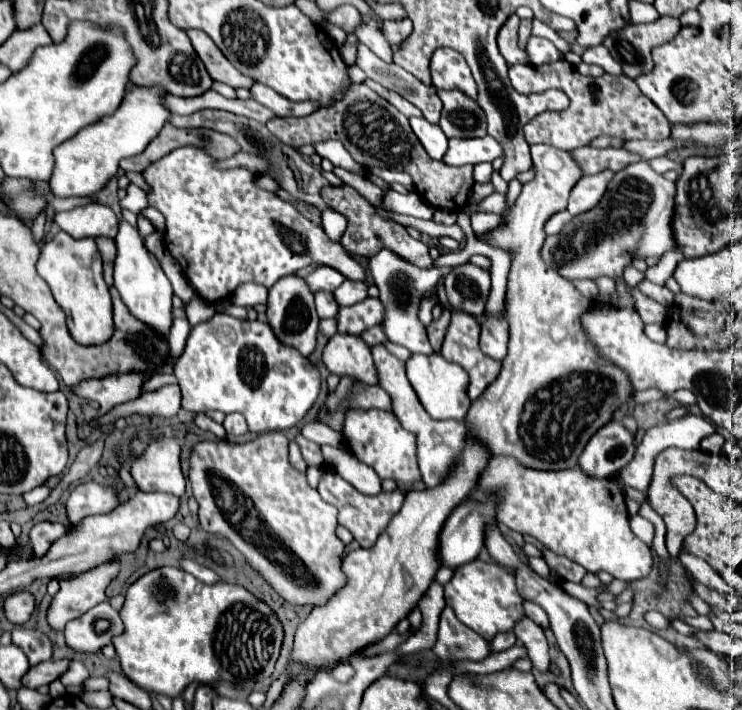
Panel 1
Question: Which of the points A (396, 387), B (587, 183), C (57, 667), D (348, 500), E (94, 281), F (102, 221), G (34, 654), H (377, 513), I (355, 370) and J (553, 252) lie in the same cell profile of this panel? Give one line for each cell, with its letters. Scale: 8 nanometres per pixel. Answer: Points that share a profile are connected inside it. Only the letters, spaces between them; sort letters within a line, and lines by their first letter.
A
B
C
D H
E
F
G
I
J

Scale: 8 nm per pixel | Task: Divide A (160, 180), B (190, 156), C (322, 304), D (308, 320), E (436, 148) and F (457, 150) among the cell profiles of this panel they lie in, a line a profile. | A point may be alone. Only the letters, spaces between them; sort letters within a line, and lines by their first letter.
A B
C
D
E
F

